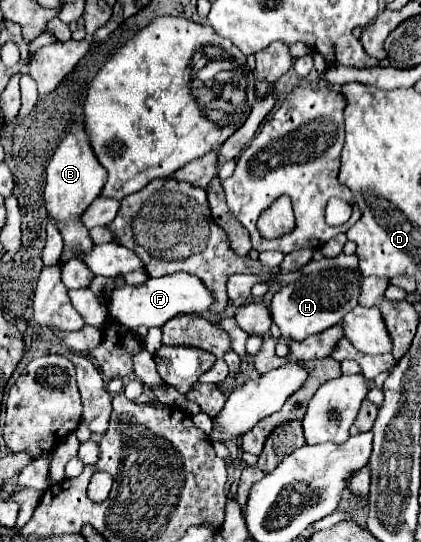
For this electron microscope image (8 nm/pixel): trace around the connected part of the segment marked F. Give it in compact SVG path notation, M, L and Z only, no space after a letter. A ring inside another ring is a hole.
M175 272L175 274L167 274L161 278L149 278L145 284L141 286L125 286L125 288L117 288L107 296L107 308L111 318L119 320L121 324L125 324L127 328L135 330L139 326L163 326L167 320L181 316L181 314L191 314L191 316L199 316L199 314L207 314L211 312L211 306L215 304L215 298L211 294L211 290L207 290L207 286L203 286L203 282L199 278L195 278L193 274L187 272Z

